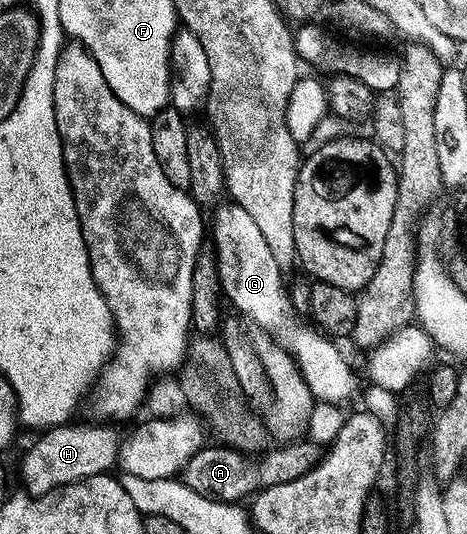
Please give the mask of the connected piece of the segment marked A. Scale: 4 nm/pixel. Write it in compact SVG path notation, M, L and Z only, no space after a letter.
M310 440L292 441L269 448L258 459L221 444L214 445L203 446L187 461L181 471L181 479L197 494L225 503L238 503L263 488L294 481L316 466L325 453L324 445Z

